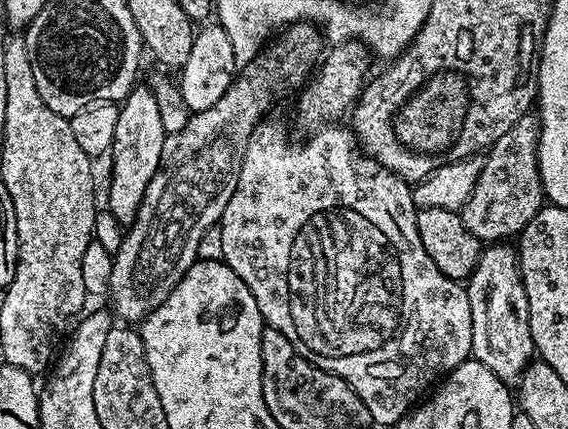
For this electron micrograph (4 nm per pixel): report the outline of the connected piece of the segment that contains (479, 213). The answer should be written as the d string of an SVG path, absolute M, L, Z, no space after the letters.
M530 111L519 119L519 123L515 123L515 127L511 127L511 131L506 131L489 146L489 158L486 156L482 160L475 191L471 191L471 199L467 199L465 206L459 210L467 231L471 231L471 235L478 237L482 243L505 243L516 238L542 209L546 196L537 162L540 138L541 118Z

